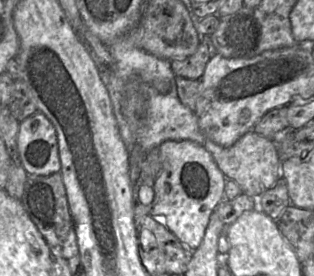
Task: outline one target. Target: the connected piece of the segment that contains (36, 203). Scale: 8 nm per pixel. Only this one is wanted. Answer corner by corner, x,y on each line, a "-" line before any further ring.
61,172
48,176
28,175
21,198
24,208
47,242
53,257
67,260
79,254
74,221

